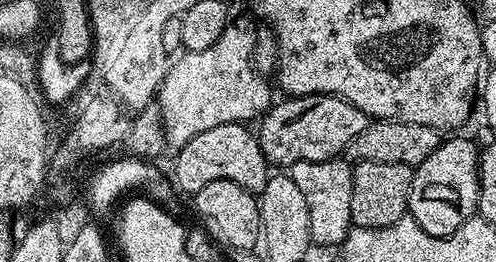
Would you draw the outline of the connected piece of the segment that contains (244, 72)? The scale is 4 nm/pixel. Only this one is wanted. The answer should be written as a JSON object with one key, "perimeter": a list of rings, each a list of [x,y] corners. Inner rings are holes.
{"perimeter":[[[228,22],[223,30],[223,36],[209,49],[200,51],[189,51],[180,54],[176,63],[172,62],[168,66],[163,82],[160,83],[157,92],[157,110],[159,118],[165,128],[165,143],[168,148],[172,147],[172,152],[179,152],[186,143],[197,133],[205,133],[205,129],[213,129],[217,125],[226,123],[246,124],[247,119],[258,120],[268,107],[272,106],[271,87],[255,72],[255,67],[251,64],[251,58],[255,55],[255,31],[247,23]]]}

